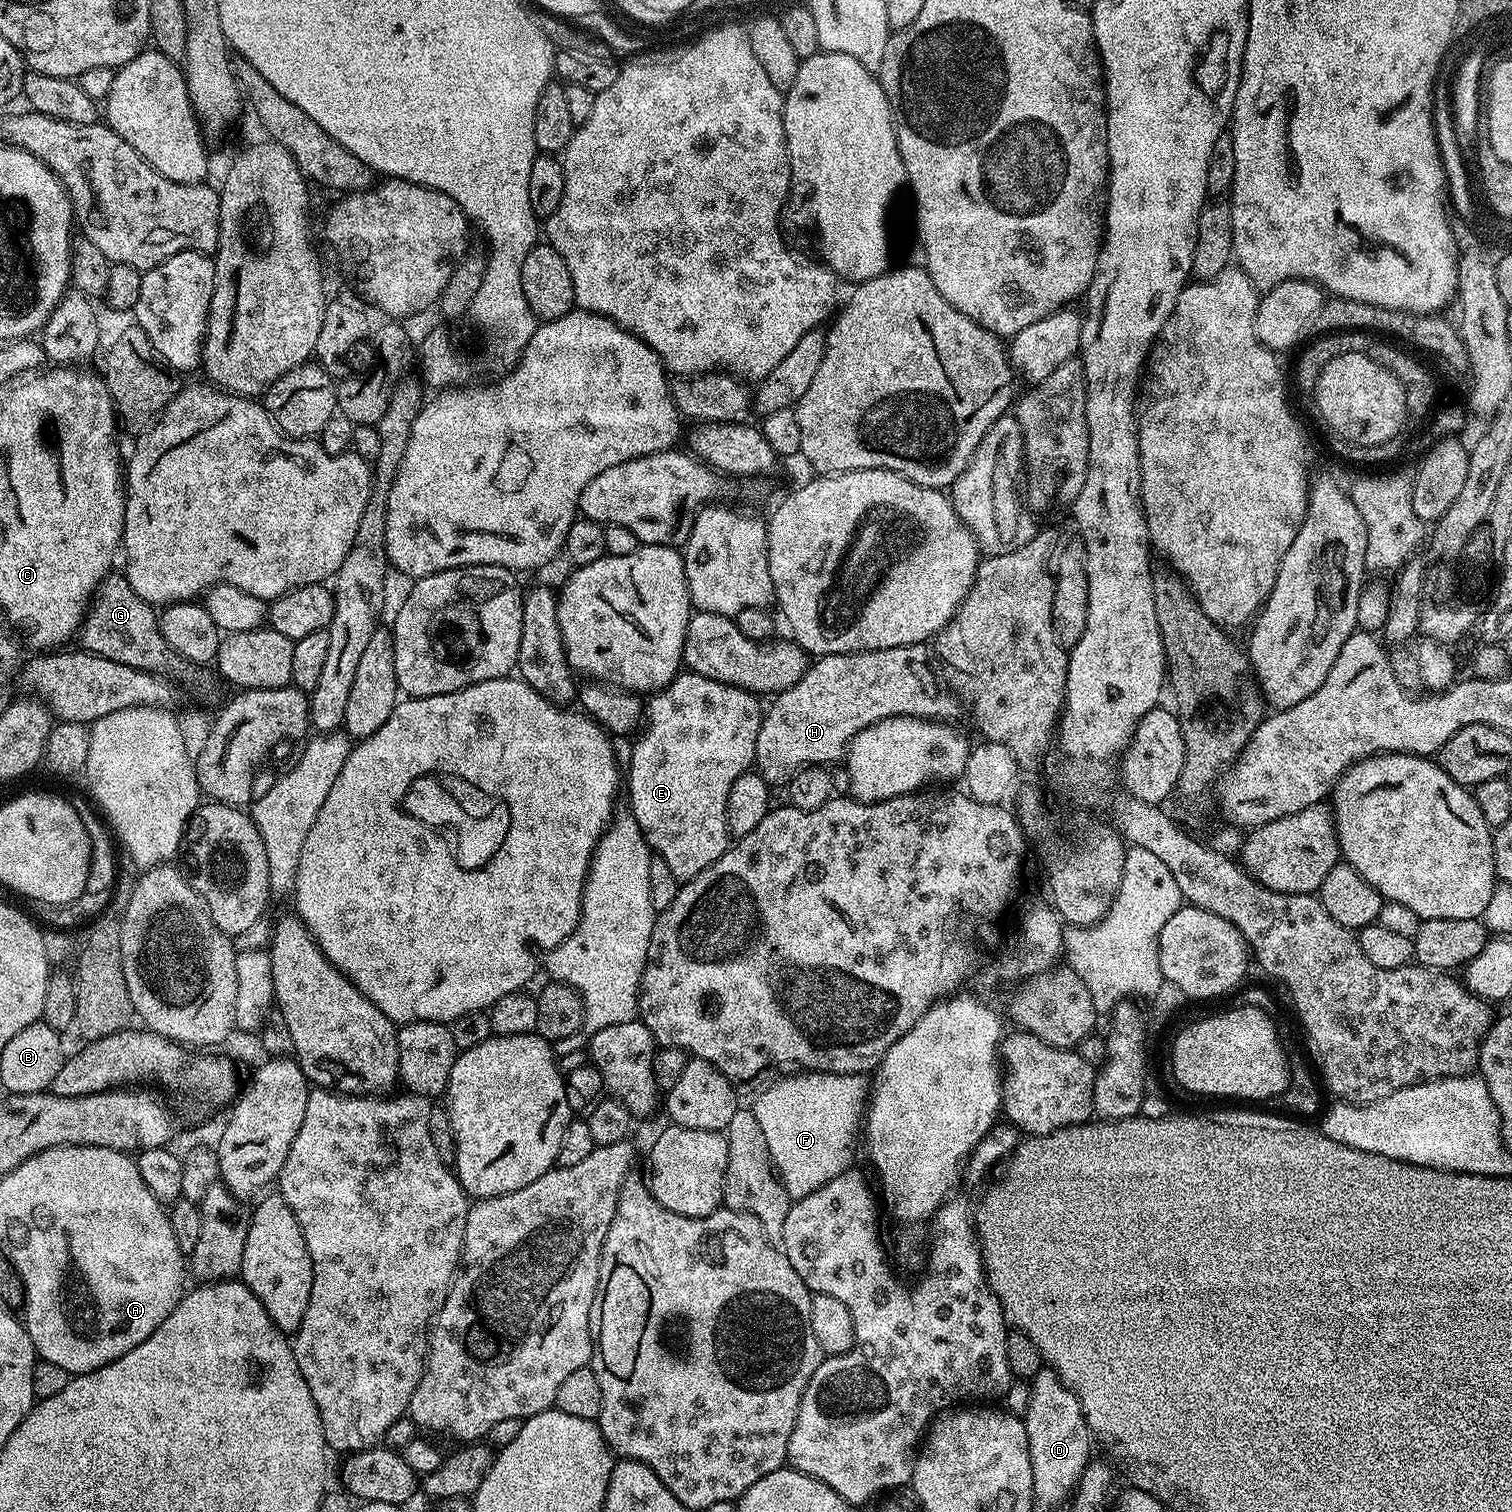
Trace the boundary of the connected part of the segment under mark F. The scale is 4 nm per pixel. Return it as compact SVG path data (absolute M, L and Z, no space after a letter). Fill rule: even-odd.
M801 1072L794 1076L786 1076L777 1079L777 1084L772 1084L754 1103L754 1111L758 1118L758 1126L762 1126L762 1134L766 1138L766 1146L770 1150L770 1158L772 1166L777 1176L780 1178L780 1183L784 1185L789 1197L793 1201L806 1198L806 1194L814 1194L814 1190L818 1190L822 1186L826 1186L826 1182L830 1182L834 1178L838 1178L844 1172L849 1171L852 1160L852 1139L857 1139L858 1127L862 1122L862 1111L866 1106L866 1080L863 1075L857 1074L847 1076L846 1074L834 1074L833 1072Z

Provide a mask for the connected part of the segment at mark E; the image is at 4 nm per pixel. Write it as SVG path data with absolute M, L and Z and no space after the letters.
M684 670L664 688L651 693L643 705L644 725L627 757L626 788L628 784L630 815L638 822L649 849L659 860L666 862L670 874L682 882L702 874L706 866L718 862L730 847L726 798L730 798L730 786L734 786L742 773L749 771L756 762L758 730L764 720L762 704L760 708L756 700L759 699L755 692L714 682L702 674Z

